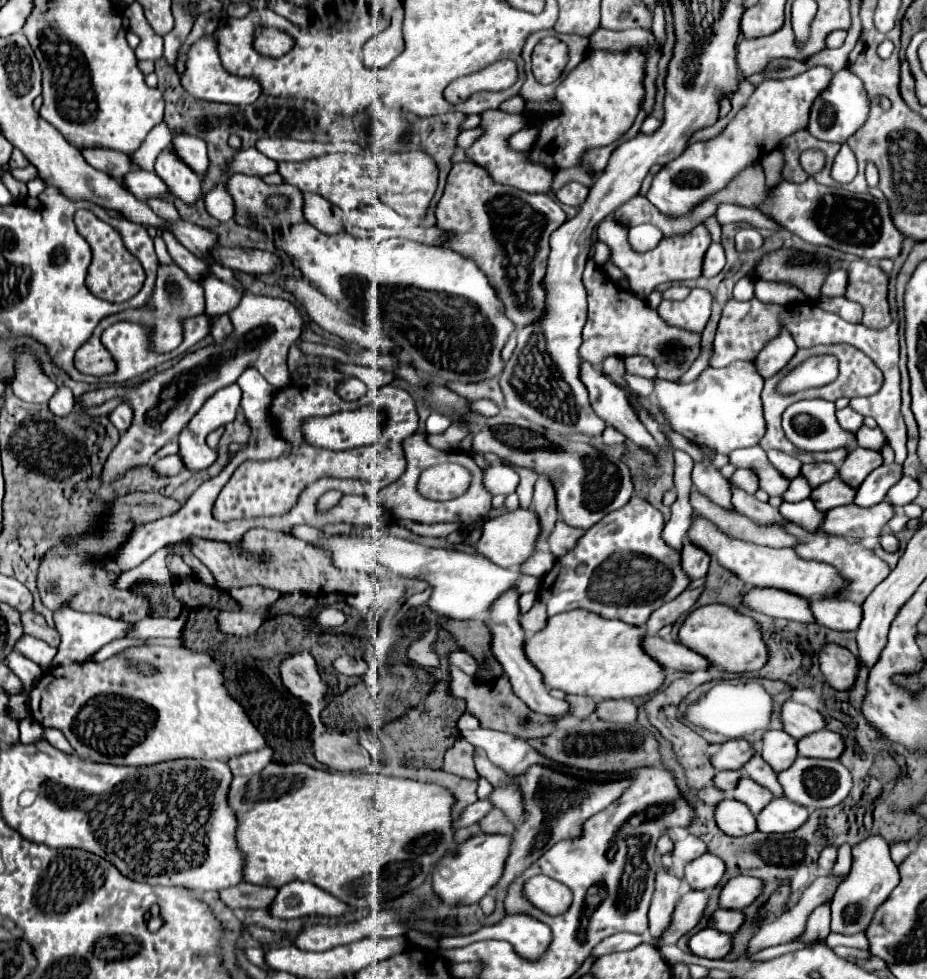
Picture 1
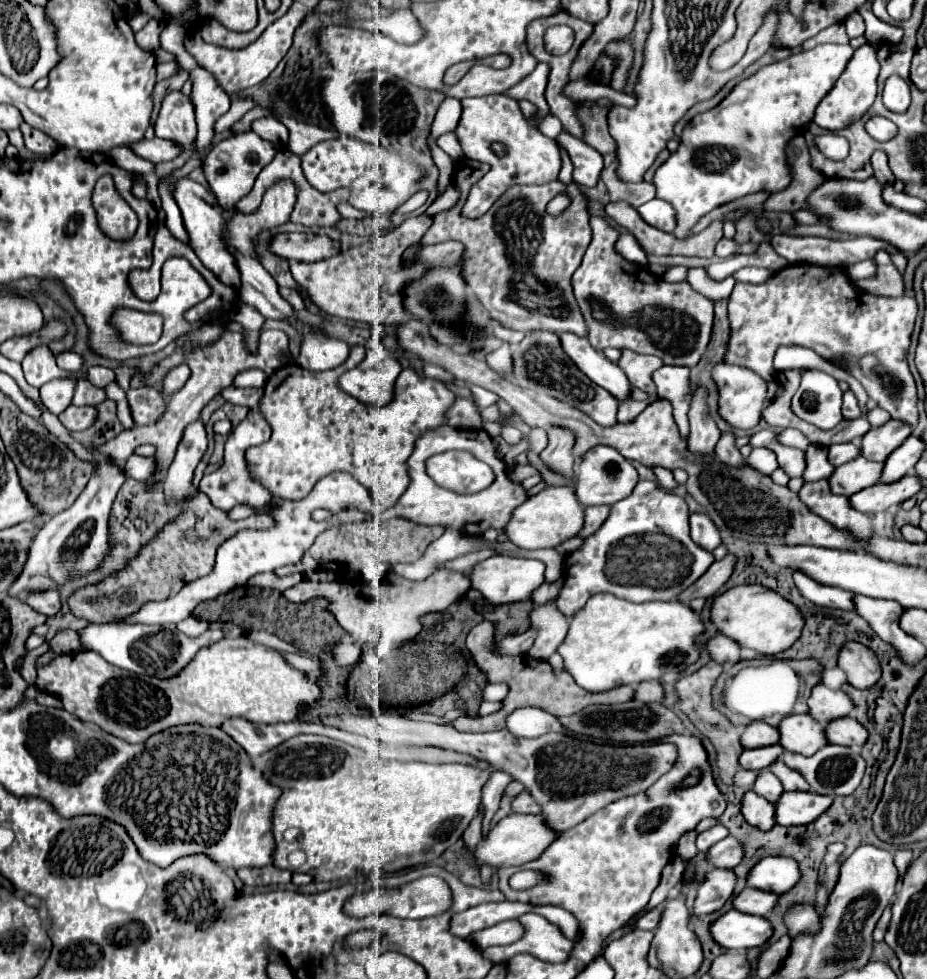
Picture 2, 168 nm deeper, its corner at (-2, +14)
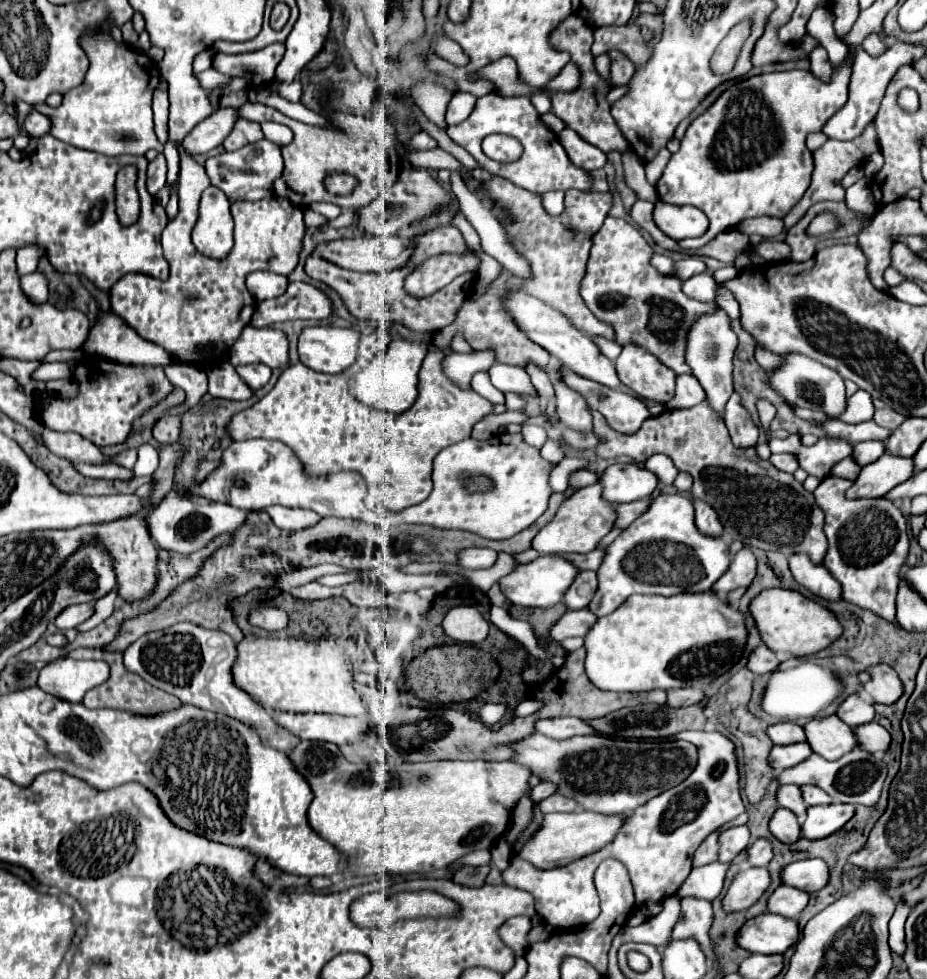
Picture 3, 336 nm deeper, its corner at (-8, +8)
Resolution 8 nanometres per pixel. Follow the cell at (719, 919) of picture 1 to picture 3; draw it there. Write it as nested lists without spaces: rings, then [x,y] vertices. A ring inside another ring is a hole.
[[[782,884],[772,892],[768,900],[768,912],[780,914],[786,918],[798,918],[798,914],[808,906],[808,900],[810,900],[808,892]]]

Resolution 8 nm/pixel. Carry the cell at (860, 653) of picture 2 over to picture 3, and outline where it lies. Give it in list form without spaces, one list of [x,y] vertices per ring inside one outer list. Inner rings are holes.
[[[880,664],[880,666],[874,666],[872,680],[864,684],[864,690],[878,704],[894,704],[902,696],[904,684],[898,678],[894,668],[890,668],[888,664]]]

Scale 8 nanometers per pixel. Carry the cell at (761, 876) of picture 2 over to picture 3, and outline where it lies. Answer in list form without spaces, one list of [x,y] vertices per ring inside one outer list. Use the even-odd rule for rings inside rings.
[[[800,860],[784,868],[784,884],[796,886],[804,892],[822,890],[828,884],[828,864],[824,860]]]

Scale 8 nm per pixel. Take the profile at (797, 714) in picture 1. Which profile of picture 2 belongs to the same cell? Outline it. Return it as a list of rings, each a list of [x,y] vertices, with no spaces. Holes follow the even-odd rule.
[[[816,684],[808,698],[808,714],[822,724],[828,724],[828,720],[834,718],[848,716],[852,708],[854,704],[842,690],[830,690],[822,684]]]

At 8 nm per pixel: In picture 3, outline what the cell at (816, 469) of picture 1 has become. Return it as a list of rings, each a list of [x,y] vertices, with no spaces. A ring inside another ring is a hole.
[[[874,440],[874,442],[856,444],[856,450],[852,456],[856,458],[856,462],[860,462],[860,466],[866,466],[866,464],[876,462],[884,452],[886,452],[886,442]]]

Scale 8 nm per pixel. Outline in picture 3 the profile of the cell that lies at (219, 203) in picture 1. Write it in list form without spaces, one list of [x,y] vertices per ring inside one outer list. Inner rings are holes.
[[[264,138],[260,142],[240,148],[236,152],[224,152],[220,156],[208,158],[204,168],[206,168],[206,174],[210,176],[212,186],[220,188],[228,196],[230,202],[260,200],[260,198],[268,198],[274,194],[274,180],[282,176],[284,158],[282,158],[280,146]]]

